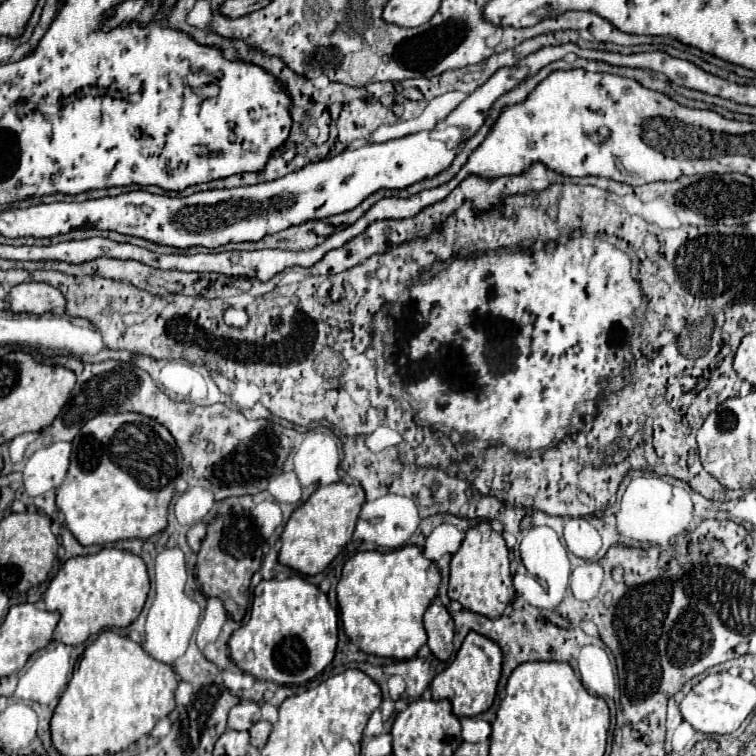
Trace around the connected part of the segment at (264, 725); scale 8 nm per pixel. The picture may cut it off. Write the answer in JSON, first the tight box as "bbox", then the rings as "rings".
{"bbox":[248,720,272,748],"rings":[[[260,720],[260,722],[256,722],[256,724],[248,730],[248,732],[250,732],[250,738],[252,738],[252,744],[254,744],[256,748],[264,748],[264,744],[266,744],[266,740],[268,740],[268,736],[270,736],[270,728],[272,728],[270,722]]]}

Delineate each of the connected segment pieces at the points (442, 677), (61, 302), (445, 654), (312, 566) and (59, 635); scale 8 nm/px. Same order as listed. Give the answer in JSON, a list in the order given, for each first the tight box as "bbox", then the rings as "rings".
[{"bbox":[430,632,502,718],"rings":[[[470,632],[466,636],[464,644],[460,646],[456,658],[452,660],[452,664],[434,676],[434,680],[430,684],[432,698],[434,700],[444,700],[444,698],[450,700],[452,712],[458,718],[476,716],[480,712],[486,712],[496,698],[500,668],[502,668],[502,650],[498,648],[498,644],[494,644],[490,638],[486,638],[482,634]]]},{"bbox":[10,282,66,314],"rings":[[[24,282],[10,292],[10,310],[28,314],[62,312],[66,308],[66,298],[62,292],[44,282]]]},{"bbox":[424,602,454,660],"rings":[[[432,602],[424,614],[424,628],[428,634],[428,646],[438,660],[448,660],[452,654],[454,620],[448,608],[440,602]]]},{"bbox":[278,484,364,576],"rings":[[[328,484],[320,486],[304,504],[300,504],[290,520],[284,526],[284,532],[280,536],[282,548],[278,554],[278,560],[292,570],[298,570],[300,574],[314,576],[322,572],[336,556],[338,552],[352,540],[358,512],[364,502],[364,490],[358,484]]]},{"bbox":[44,548,150,646],"rings":[[[104,548],[92,556],[74,556],[64,562],[44,592],[46,610],[58,610],[60,622],[54,640],[80,646],[104,628],[126,628],[144,608],[150,590],[146,564],[140,556],[118,548]]]}]

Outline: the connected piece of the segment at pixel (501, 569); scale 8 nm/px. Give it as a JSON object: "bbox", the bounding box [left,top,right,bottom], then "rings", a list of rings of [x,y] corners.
{"bbox":[448,522,516,618],"rings":[[[480,522],[468,528],[466,538],[460,550],[452,556],[450,562],[450,586],[448,586],[450,600],[458,600],[462,608],[484,614],[488,618],[498,618],[504,614],[516,590],[512,586],[510,574],[510,552],[500,532],[492,530],[488,522]]]}

